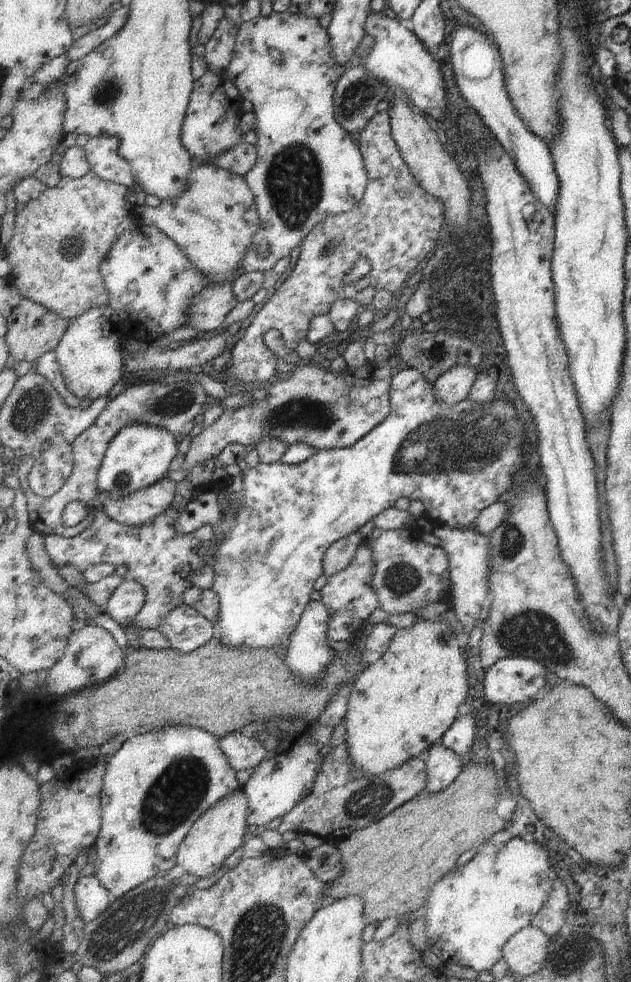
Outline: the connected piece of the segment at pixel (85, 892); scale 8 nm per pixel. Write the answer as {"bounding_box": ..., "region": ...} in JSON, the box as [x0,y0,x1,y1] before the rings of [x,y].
{"bounding_box":[76,875,112,923],"region":[[[98,875],[82,877],[76,890],[81,917],[88,923],[100,918],[112,906],[112,892]]]}

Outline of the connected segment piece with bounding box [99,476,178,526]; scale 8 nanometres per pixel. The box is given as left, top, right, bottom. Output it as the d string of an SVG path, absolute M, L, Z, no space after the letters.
M168 476L158 484L130 496L119 497L101 491L99 500L106 506L105 512L118 522L130 526L144 526L154 523L160 514L172 508L172 502L176 500L177 483Z

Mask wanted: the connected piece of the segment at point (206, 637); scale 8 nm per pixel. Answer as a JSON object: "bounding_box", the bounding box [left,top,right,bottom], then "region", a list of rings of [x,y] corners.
{"bounding_box":[160,605,219,654],"region":[[[188,605],[170,612],[164,618],[160,632],[164,632],[170,640],[171,649],[182,654],[190,654],[202,648],[219,634],[215,622],[210,622],[196,607]]]}

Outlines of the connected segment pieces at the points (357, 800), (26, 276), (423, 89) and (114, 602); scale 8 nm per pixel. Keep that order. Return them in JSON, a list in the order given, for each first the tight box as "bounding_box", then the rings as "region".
[{"bounding_box":[278,741,430,841],"region":[[[345,741],[325,758],[313,791],[300,806],[283,817],[278,831],[283,835],[311,833],[322,836],[327,841],[347,839],[352,832],[376,824],[376,818],[386,818],[419,794],[426,792],[428,780],[430,778],[425,757],[412,758],[404,766],[390,770],[382,776],[366,776],[364,770],[356,770],[350,744]]]},{"bounding_box":[5,171,138,320],"region":[[[92,171],[84,178],[65,176],[62,179],[62,182],[60,182],[60,186],[49,188],[42,196],[40,196],[40,198],[32,199],[21,211],[16,213],[15,235],[7,244],[5,249],[7,254],[10,253],[10,264],[12,264],[12,266],[16,266],[16,268],[14,268],[14,272],[10,276],[10,283],[18,288],[24,298],[34,300],[34,302],[38,302],[38,304],[46,306],[50,312],[54,312],[54,314],[58,314],[58,316],[63,316],[64,318],[69,318],[71,320],[82,316],[82,314],[86,314],[86,312],[88,312],[88,310],[92,310],[92,308],[98,308],[98,306],[111,306],[111,294],[108,290],[107,282],[103,277],[102,266],[104,260],[106,260],[108,256],[108,252],[112,250],[114,242],[116,242],[124,232],[134,230],[134,228],[138,226],[138,224],[136,224],[136,212],[134,212],[134,210],[136,210],[136,206],[128,200],[128,196],[130,196],[129,186],[119,185],[117,182],[104,180],[102,176]]]},{"bounding_box":[365,12,450,120],"region":[[[370,12],[366,32],[376,40],[374,53],[365,61],[368,70],[397,92],[408,95],[413,105],[428,118],[446,120],[446,114],[450,110],[448,92],[446,92],[446,80],[437,56],[424,46],[414,31],[410,32],[398,18],[390,18],[384,12]]]},{"bounding_box":[104,576,146,628],"region":[[[126,576],[104,609],[122,627],[128,628],[144,610],[146,602],[146,588],[136,579]]]}]

